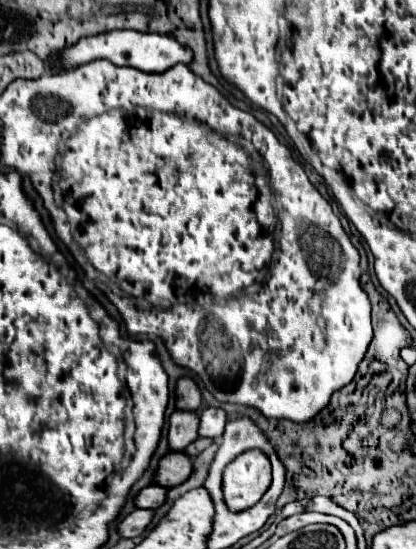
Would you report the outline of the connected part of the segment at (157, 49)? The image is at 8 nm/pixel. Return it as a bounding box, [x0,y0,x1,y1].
[61,30,191,72]

